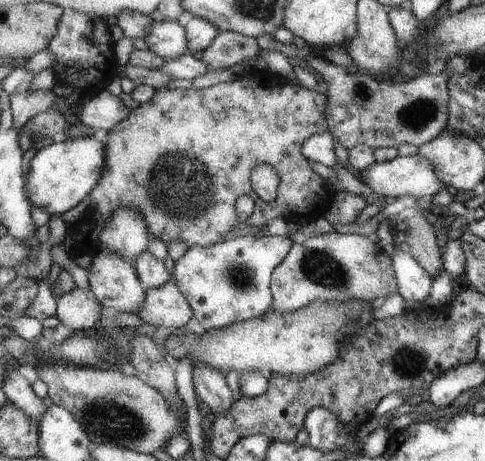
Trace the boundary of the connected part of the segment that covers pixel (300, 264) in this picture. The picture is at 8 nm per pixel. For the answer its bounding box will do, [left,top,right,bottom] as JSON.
[271,232,396,312]

